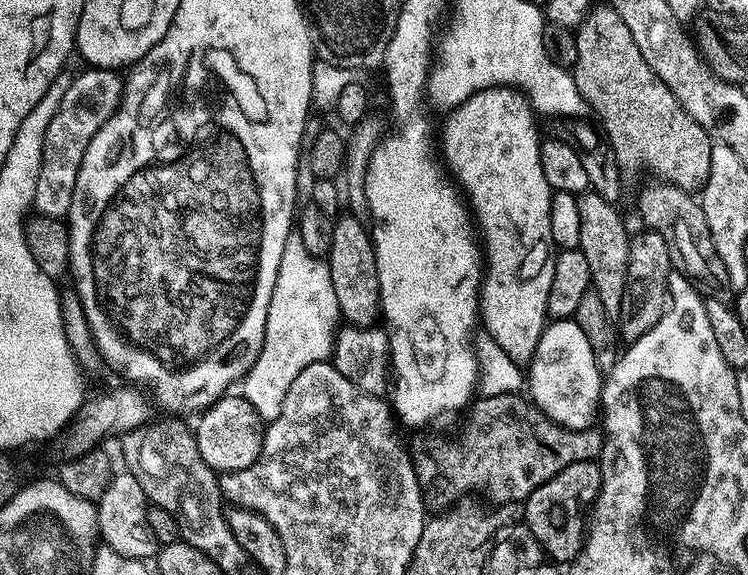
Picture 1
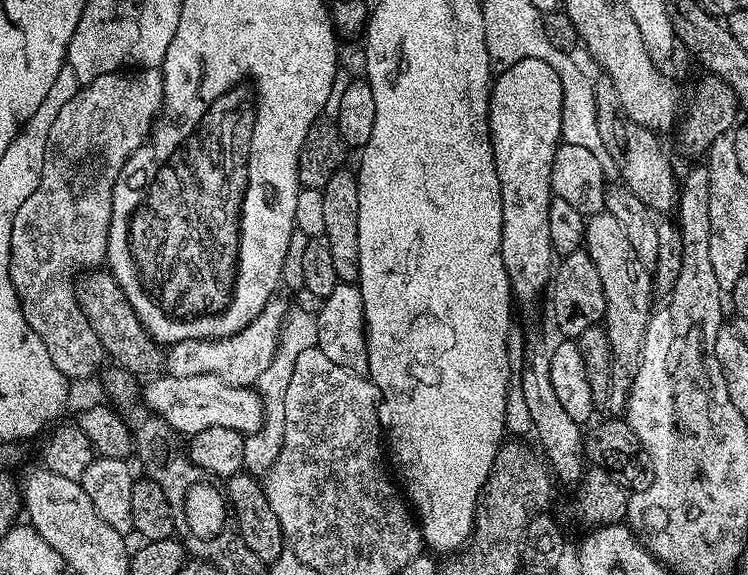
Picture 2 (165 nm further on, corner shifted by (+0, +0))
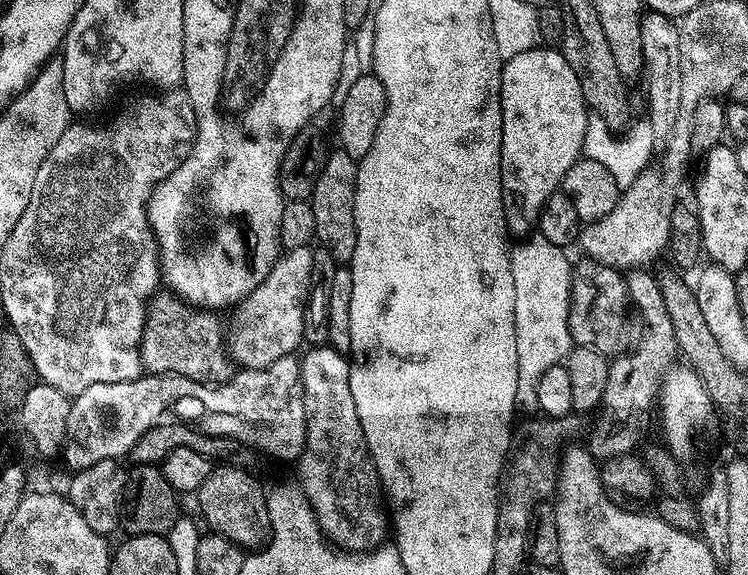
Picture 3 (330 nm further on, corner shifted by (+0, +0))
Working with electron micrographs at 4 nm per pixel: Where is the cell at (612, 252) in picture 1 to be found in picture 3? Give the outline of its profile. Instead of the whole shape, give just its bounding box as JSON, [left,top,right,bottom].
[586,270,678,462]

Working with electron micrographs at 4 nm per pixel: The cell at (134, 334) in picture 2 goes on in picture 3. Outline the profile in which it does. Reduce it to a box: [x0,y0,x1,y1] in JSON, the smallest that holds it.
[140,306,234,382]

